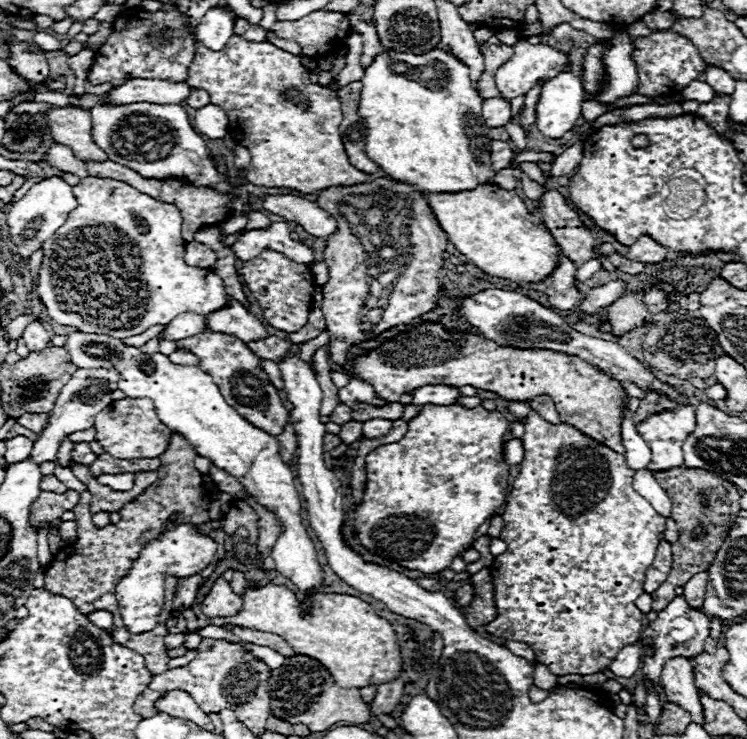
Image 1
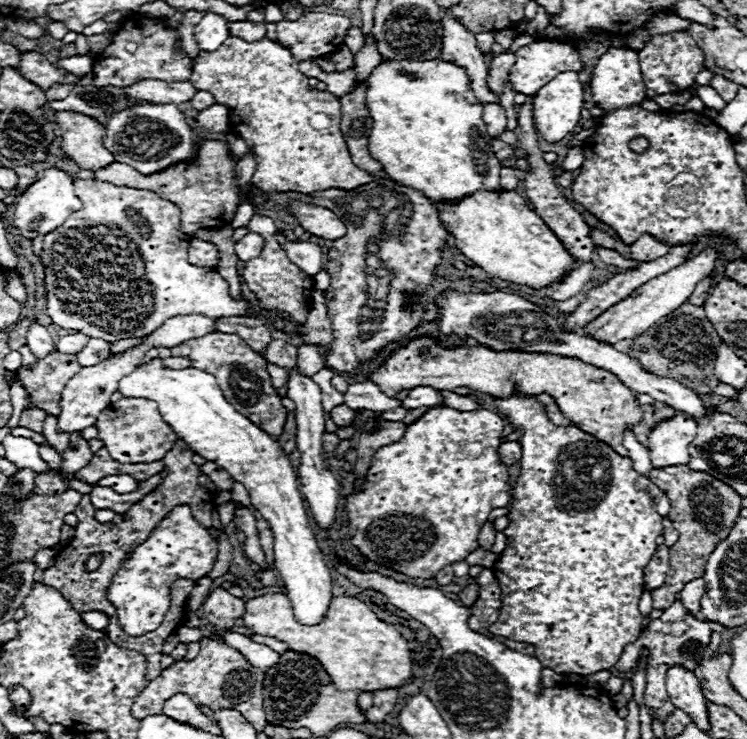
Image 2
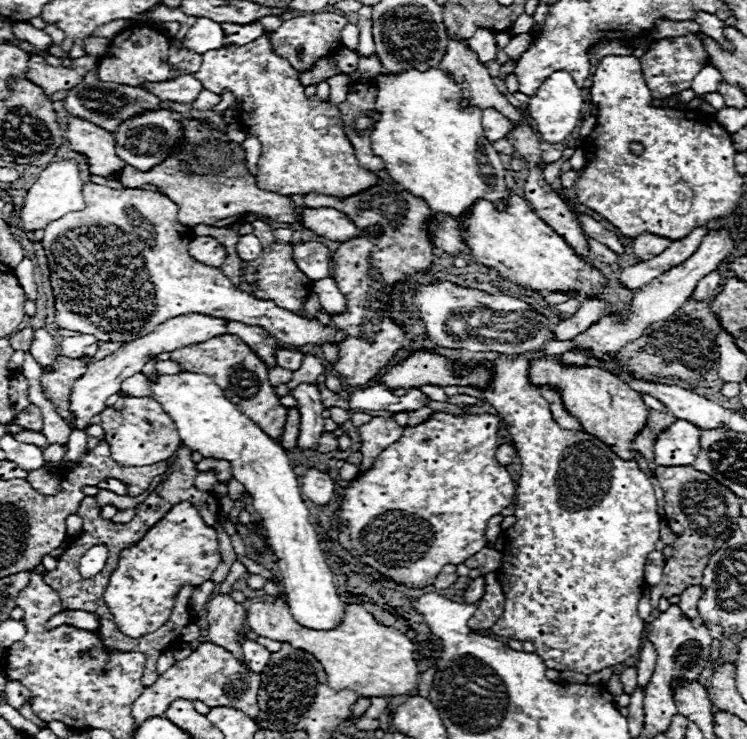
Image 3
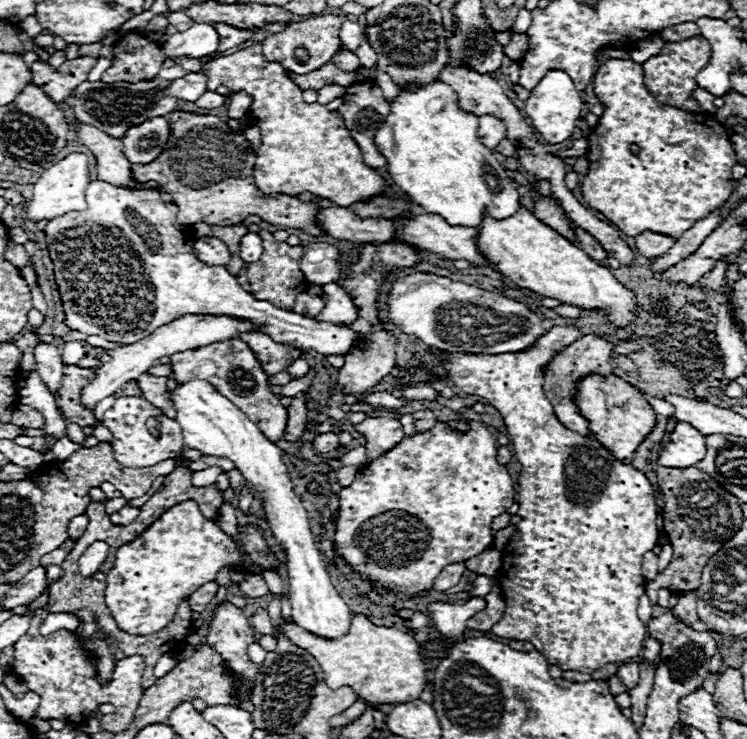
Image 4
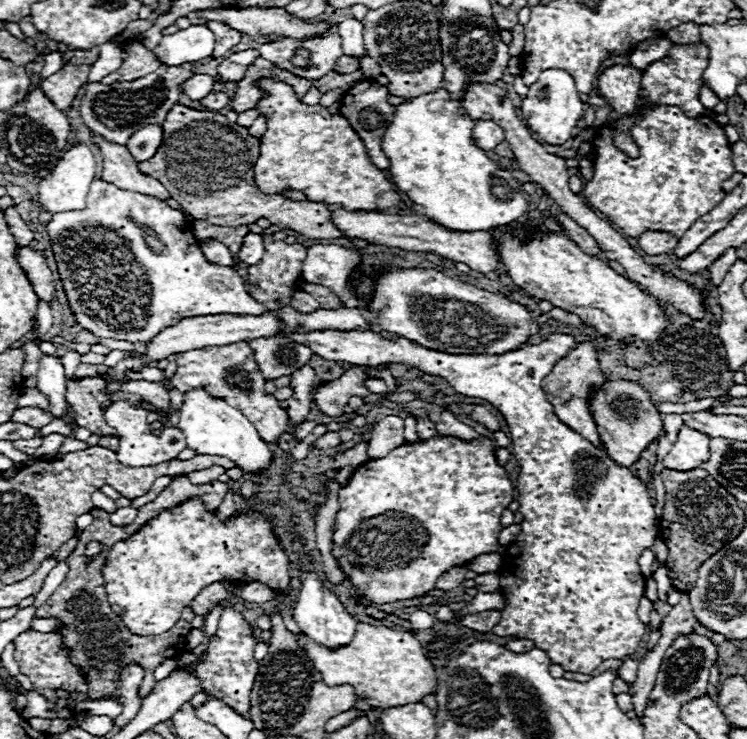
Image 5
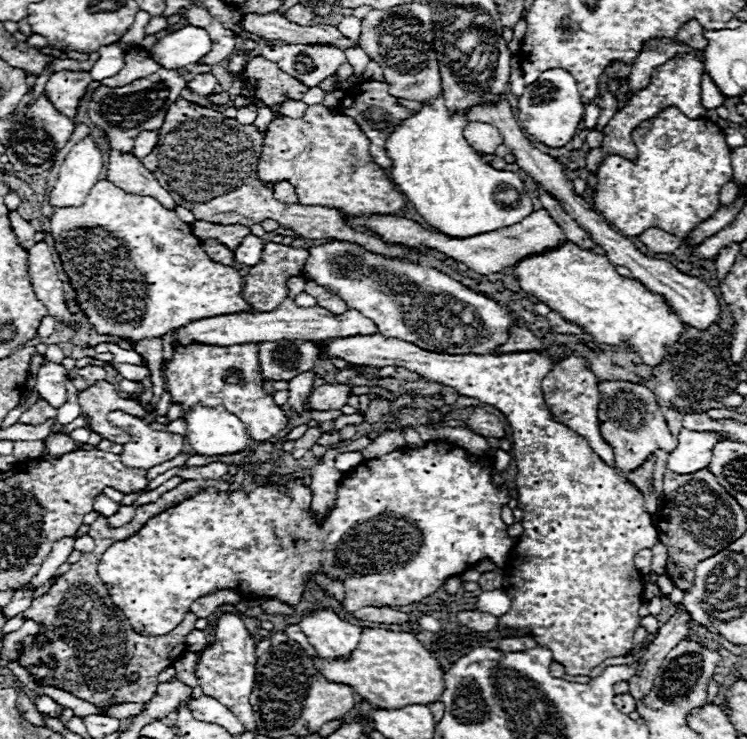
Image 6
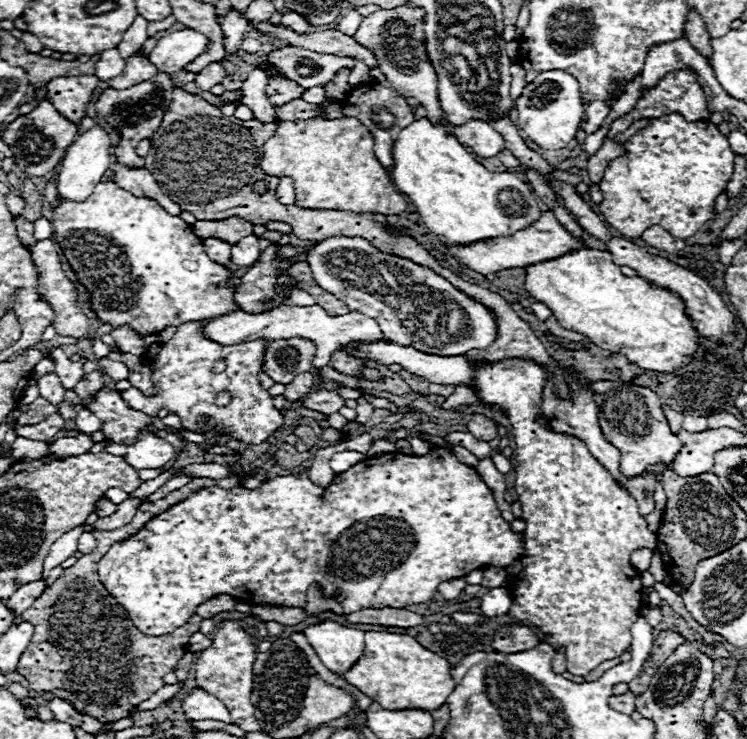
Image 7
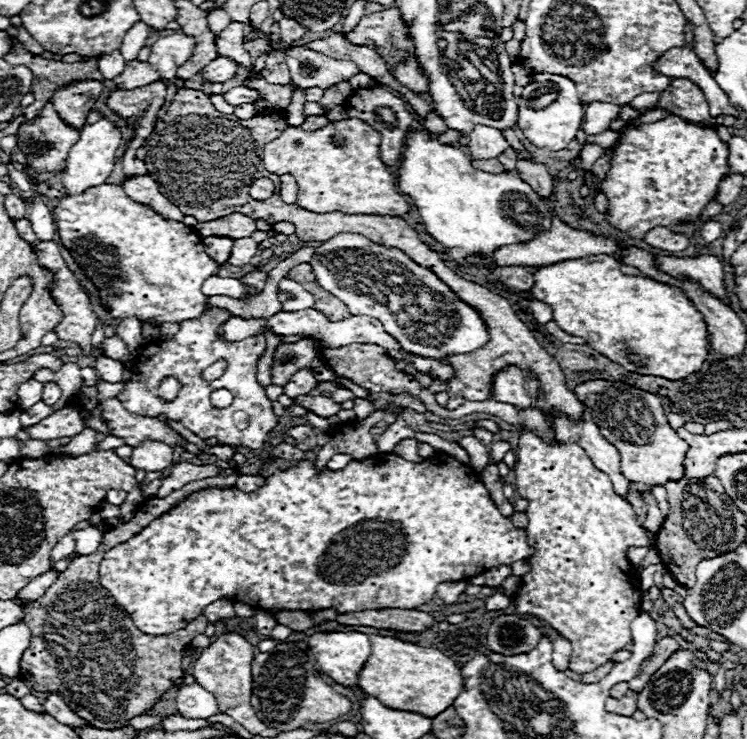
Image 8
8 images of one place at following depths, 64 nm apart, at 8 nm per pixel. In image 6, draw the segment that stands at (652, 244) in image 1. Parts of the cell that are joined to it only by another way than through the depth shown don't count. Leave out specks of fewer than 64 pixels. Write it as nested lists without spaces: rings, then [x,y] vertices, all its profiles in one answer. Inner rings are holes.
[[[648,228],[638,238],[644,246],[648,246],[652,252],[658,252],[658,254],[670,254],[682,246],[680,238],[664,232],[662,228]]]

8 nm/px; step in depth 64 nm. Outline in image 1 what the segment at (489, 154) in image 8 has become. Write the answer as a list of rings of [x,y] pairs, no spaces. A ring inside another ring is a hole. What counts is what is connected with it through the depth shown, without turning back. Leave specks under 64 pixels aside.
[[[488,98],[482,104],[482,118],[490,128],[500,128],[510,120],[510,104],[504,98]]]

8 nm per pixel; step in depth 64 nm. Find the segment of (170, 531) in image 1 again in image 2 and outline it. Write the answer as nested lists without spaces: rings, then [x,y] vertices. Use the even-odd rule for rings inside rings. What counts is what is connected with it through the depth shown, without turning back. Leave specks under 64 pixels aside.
[[[176,506],[152,534],[128,554],[120,572],[112,578],[108,588],[108,602],[116,608],[118,624],[128,636],[142,636],[156,630],[170,608],[170,588],[178,578],[198,582],[216,564],[218,542],[192,516],[190,506]]]

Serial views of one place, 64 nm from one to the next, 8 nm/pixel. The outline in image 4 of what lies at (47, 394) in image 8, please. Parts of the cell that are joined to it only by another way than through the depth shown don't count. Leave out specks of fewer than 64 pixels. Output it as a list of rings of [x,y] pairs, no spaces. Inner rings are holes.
[[[40,344],[34,350],[36,356],[36,370],[42,378],[42,382],[46,384],[46,388],[56,396],[60,382],[62,382],[62,360],[60,360],[60,352],[54,344]],[[58,408],[58,412],[60,412],[60,416],[66,420],[66,425],[67,425],[67,436],[69,437],[70,440],[72,440],[75,443],[80,443],[83,444],[86,437],[83,433],[83,429],[78,426],[75,423],[72,423],[66,416],[64,416],[64,412]]]

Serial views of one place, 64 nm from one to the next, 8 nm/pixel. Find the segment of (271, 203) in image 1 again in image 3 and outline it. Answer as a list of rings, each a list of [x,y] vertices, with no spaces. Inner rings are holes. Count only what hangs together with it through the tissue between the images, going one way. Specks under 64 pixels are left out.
[[[304,208],[302,220],[308,230],[334,242],[344,242],[360,234],[358,226],[348,216],[334,208]]]

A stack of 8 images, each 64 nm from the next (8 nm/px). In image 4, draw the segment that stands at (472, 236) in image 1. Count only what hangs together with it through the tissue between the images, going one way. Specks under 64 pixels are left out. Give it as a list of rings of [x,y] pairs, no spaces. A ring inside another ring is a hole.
[[[524,206],[502,222],[484,218],[484,226],[478,228],[480,250],[504,276],[512,278],[520,288],[528,288],[540,296],[556,298],[562,304],[572,304],[582,310],[600,310],[614,326],[630,326],[638,314],[638,300],[632,290],[620,284],[610,268],[594,262],[582,248],[560,236],[550,226],[536,220]]]

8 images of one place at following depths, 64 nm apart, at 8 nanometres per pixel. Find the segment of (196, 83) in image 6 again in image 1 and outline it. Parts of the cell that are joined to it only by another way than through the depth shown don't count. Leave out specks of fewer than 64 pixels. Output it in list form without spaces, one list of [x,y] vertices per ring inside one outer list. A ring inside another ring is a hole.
[[[134,78],[124,86],[110,90],[110,100],[114,104],[132,104],[132,102],[176,102],[182,104],[190,96],[192,88],[186,82],[166,82],[166,80],[144,80]]]

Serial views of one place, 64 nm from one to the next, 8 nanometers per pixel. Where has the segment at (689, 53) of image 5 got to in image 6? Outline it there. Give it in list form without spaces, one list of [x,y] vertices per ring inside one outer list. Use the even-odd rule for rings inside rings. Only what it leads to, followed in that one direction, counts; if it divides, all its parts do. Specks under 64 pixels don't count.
[[[696,52],[696,54],[682,54],[680,58],[670,60],[668,64],[656,68],[654,78],[650,82],[650,86],[642,92],[638,92],[630,104],[626,108],[622,108],[620,112],[614,114],[614,118],[608,122],[608,126],[604,128],[604,142],[600,148],[594,148],[588,152],[586,158],[586,170],[596,174],[600,168],[600,162],[608,156],[608,154],[618,154],[624,156],[628,160],[636,158],[636,146],[632,146],[632,138],[630,132],[644,120],[656,116],[658,112],[662,112],[668,106],[678,108],[682,114],[686,114],[688,118],[696,120],[696,118],[704,118],[706,116],[706,108],[702,106],[702,96],[700,96],[700,78],[704,74],[704,52]]]

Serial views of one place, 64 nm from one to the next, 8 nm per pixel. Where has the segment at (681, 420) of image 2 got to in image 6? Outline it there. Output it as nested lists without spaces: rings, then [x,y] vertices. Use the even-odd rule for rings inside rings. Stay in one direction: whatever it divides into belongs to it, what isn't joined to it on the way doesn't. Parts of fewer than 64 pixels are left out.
[[[682,428],[678,440],[680,446],[668,456],[668,470],[676,474],[692,474],[702,468],[708,468],[714,444],[728,438],[716,432],[690,432]]]

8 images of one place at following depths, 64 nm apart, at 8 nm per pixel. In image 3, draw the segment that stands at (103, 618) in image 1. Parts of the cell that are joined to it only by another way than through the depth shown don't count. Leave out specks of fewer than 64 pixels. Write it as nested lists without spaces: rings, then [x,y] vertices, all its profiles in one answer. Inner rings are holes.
[[[66,610],[66,612],[62,612],[62,614],[52,616],[52,618],[46,622],[46,630],[52,630],[52,628],[62,626],[62,624],[70,624],[70,626],[76,626],[76,628],[82,628],[82,630],[96,630],[98,618],[96,618],[94,614],[80,612],[80,610]]]

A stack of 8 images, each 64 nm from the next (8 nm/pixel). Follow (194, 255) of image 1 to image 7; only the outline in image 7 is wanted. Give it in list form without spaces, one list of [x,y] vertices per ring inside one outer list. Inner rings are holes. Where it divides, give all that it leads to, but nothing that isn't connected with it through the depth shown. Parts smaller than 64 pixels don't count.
[[[206,238],[206,240],[202,240],[202,244],[204,244],[204,252],[214,260],[214,262],[218,262],[218,264],[228,264],[230,262],[230,244],[228,242],[224,242],[224,240],[220,240],[220,238]]]

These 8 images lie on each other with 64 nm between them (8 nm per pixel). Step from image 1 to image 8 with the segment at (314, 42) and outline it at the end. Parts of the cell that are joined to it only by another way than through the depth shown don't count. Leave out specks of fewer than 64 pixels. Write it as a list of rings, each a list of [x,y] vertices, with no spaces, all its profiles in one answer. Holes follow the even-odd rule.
[[[294,46],[288,50],[286,66],[290,68],[294,84],[298,84],[300,88],[320,86],[326,90],[358,74],[358,66],[354,62],[336,60],[302,46]]]

